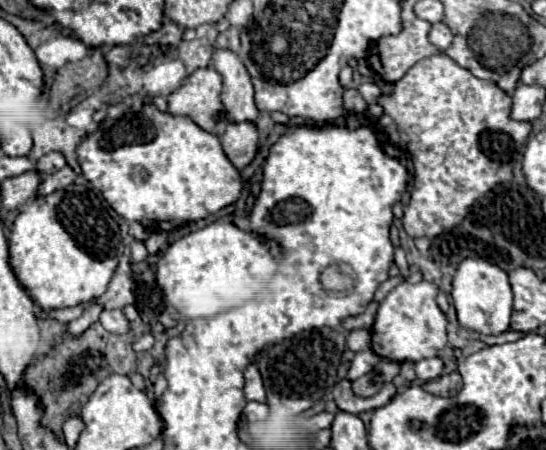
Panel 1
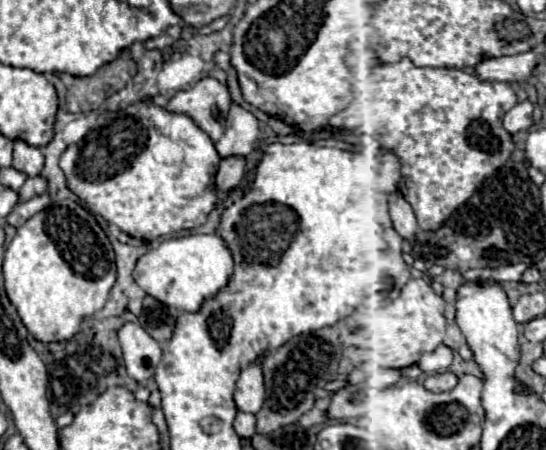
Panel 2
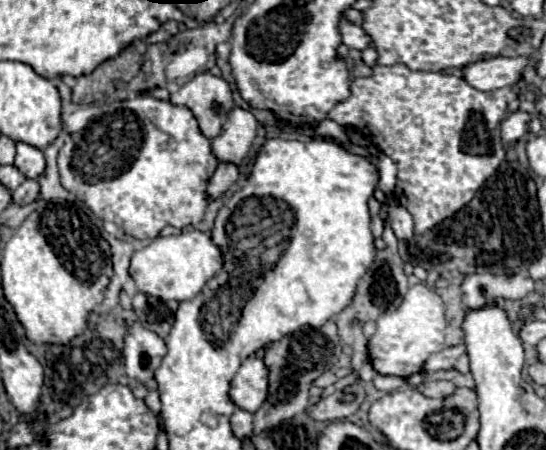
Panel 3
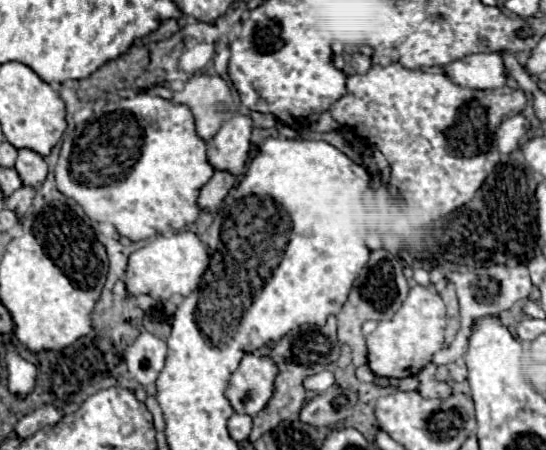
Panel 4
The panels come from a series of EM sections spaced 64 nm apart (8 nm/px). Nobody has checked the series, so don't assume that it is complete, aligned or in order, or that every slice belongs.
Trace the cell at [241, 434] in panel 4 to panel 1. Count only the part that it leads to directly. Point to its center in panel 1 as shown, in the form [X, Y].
[255, 411]

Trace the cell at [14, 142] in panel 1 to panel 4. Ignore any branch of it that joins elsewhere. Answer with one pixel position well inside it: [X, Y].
[33, 169]

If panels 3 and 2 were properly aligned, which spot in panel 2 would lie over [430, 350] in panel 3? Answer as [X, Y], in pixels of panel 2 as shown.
[430, 345]

